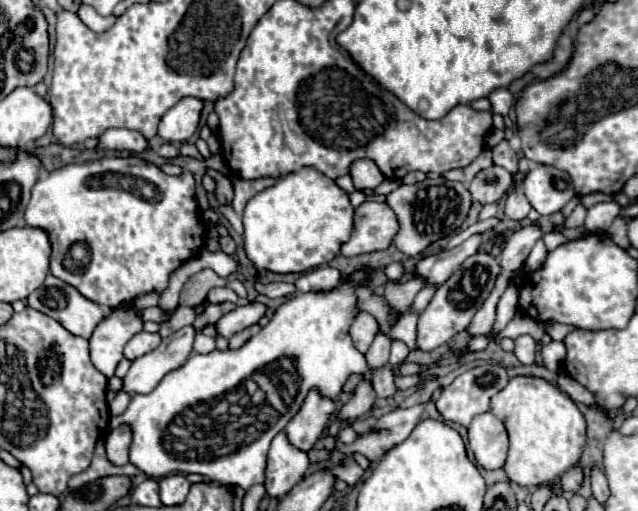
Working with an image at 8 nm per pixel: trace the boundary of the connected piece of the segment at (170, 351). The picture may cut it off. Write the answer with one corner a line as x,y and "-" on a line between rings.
192,325
182,327
164,339
156,351
132,361
126,377
122,379
122,391
128,395
150,393
166,373
178,369
188,359
194,335
196,329

